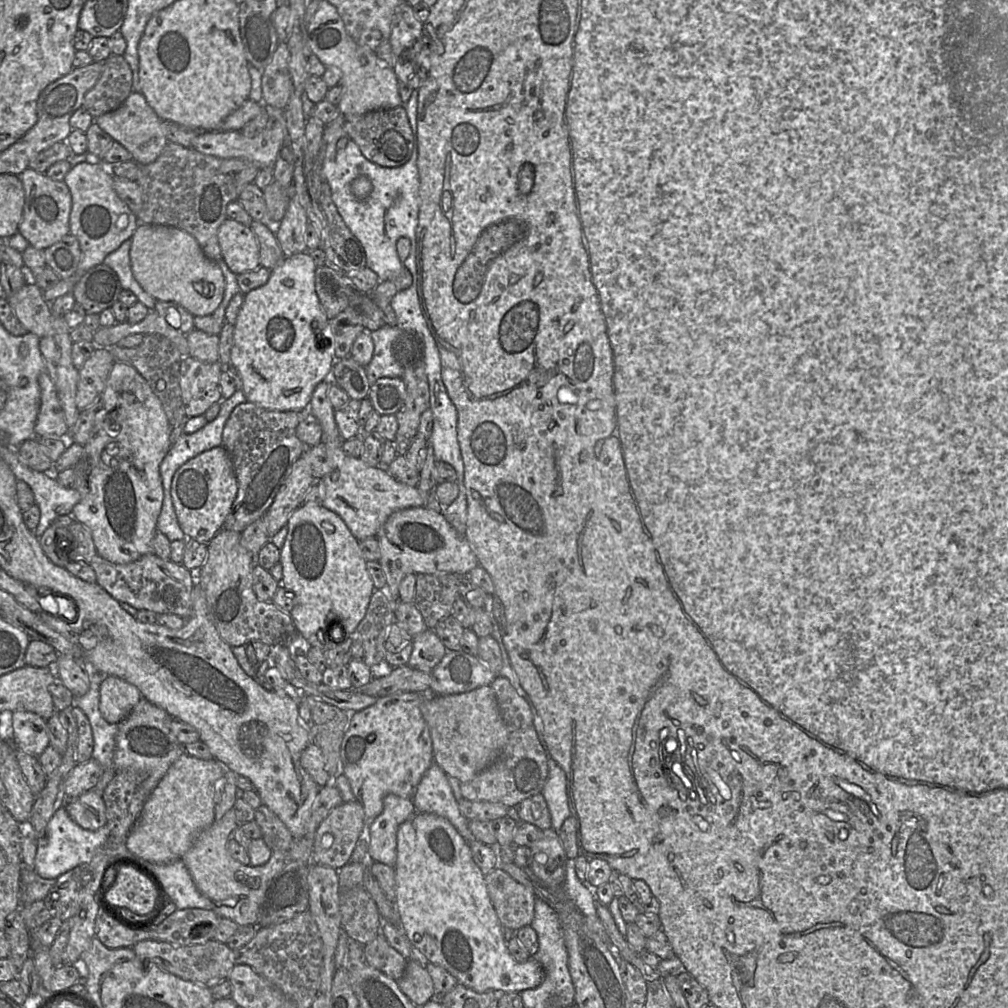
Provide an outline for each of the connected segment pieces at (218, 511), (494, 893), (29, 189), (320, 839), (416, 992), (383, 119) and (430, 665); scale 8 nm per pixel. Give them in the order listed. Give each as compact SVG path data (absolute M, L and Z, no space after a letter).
M223 446L205 451L183 464L173 476L171 496L178 523L186 538L208 544L224 528L237 491L233 464Z
M501 868L492 870L484 881L503 929L518 931L531 925L537 899L531 888L517 882Z
M27 167L18 177L24 189L24 207L18 233L28 241L30 246L45 251L69 234L71 193L63 180L54 181L30 167Z
M357 801L335 807L318 826L312 864L339 870L350 859L363 829L364 811Z
M407 960L402 976L396 981L402 993L418 1007L422 1007L435 995L432 979L426 970L416 960Z
M404 106L345 117L344 130L367 160L382 167L399 167L410 159L413 151L413 133Z
M426 629L413 637L413 649L408 665L413 669L431 673L446 652L447 649L433 629Z

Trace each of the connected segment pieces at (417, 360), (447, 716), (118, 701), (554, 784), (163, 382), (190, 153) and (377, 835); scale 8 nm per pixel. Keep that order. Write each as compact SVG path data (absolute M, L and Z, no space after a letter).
M402 332L394 342L394 354L403 367L402 379L406 386L404 404L395 414L398 429L394 441L396 442L397 455L405 455L418 433L421 414L430 408L429 384L425 372L424 343L416 333Z
M481 686L472 691L461 693L461 694L452 694L452 695L438 695L431 692L413 692L413 693L421 693L421 712L423 718L429 728L431 741L432 741L432 751L433 751L433 762L435 762L444 772L445 774L456 778L460 781L460 783L468 782L472 780L478 773L486 769L490 764L492 764L496 758L501 753L502 749L505 747L508 741L508 729L507 726L501 716L497 699L494 691L490 686Z
M103 676L100 685L99 710L108 723L119 724L141 700L133 684L115 676Z
M543 734L537 735L548 762L548 778L542 789L551 818L551 828L558 832L563 822L571 816L568 806L567 779L562 768L551 758Z
M149 334L145 335L143 342L136 347L127 348L117 344L109 349L116 361L133 366L148 382L154 394L160 399L170 425L179 425L186 415L179 384L183 357L175 344L162 335Z
M168 142L158 158L140 166L137 183L142 191L140 223L171 226L193 236L204 254L217 262L222 259L218 229L227 219L227 205L236 201L242 190L253 183L259 168L237 158L218 158L202 154L192 147Z
M388 794L383 810L369 828L368 854L374 862L394 868L397 860L397 830L416 813L412 800Z

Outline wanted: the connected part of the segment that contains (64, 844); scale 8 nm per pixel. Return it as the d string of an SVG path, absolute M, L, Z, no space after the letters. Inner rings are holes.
M65 807L59 808L46 827L45 835L38 840L35 855L35 872L44 879L57 879L67 871L91 861L109 834L105 825L95 831L83 829L69 816Z

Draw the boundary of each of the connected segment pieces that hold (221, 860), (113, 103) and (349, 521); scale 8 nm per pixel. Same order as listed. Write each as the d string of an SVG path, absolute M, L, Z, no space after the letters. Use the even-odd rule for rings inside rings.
M230 809L220 820L215 820L207 829L203 830L196 838L191 848L182 856L181 860L187 867L192 880L199 892L210 900L213 911L220 918L227 918L238 926L256 926L258 913L263 904L266 891L271 880L282 870L288 860L288 853L272 851L269 860L261 866L245 866L234 860L227 852L227 842L233 838L234 830L239 826L235 812Z
M111 54L103 62L103 71L96 84L85 94L82 107L96 118L119 108L133 91L133 73L123 55Z
M331 378L320 382L313 391L308 412L313 414L322 427L321 443L325 446L329 471L317 479L317 484L323 493L322 506L338 514L353 536L358 540L376 537L389 516L397 510L411 507L423 507L422 499L417 487L409 486L395 480L386 467L372 467L361 458L347 455L342 444L345 441L339 431L334 417L334 411L328 389Z

